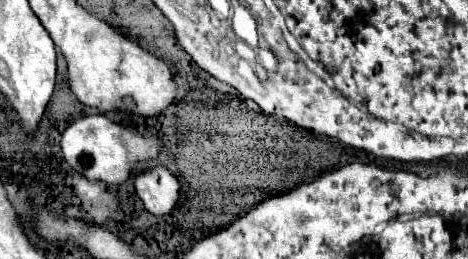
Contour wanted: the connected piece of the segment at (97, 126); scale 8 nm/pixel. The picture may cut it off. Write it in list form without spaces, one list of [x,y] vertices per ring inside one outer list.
[[[104,114],[82,116],[74,120],[64,130],[60,146],[64,152],[64,160],[70,164],[72,170],[86,176],[88,180],[104,180],[108,184],[122,184],[130,176],[138,160],[156,158],[160,152],[164,152],[164,146],[156,138],[132,134],[128,128],[112,122]]]

